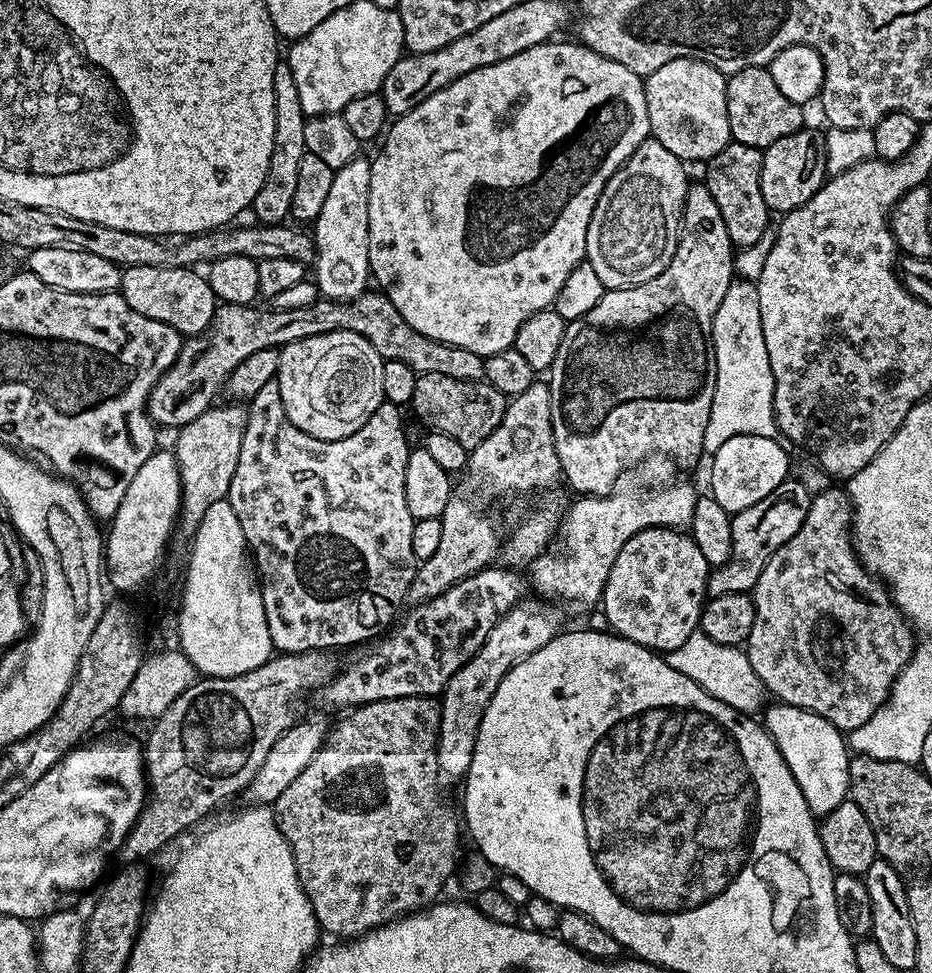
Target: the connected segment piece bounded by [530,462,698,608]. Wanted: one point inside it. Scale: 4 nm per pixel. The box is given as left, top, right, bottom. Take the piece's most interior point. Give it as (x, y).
(591, 534)

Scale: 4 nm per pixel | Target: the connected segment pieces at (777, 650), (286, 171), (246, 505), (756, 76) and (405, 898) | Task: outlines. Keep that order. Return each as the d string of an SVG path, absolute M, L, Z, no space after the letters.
M829 486L824 491L813 495L812 505L806 514L806 522L798 526L798 534L794 534L794 538L790 538L786 546L778 546L778 550L774 550L770 562L766 562L766 570L762 570L750 595L754 602L754 626L750 626L750 634L746 641L748 661L750 666L754 666L754 674L758 674L765 689L771 695L773 692L779 703L818 714L826 718L826 722L830 722L841 732L847 734L858 726L862 726L862 722L870 719L888 701L894 682L912 656L914 633L912 625L901 614L900 607L892 601L892 593L888 591L884 581L869 572L856 557L856 550L852 543L852 503L848 501L847 491L843 487Z
M286 62L277 63L274 70L274 150L270 154L270 166L266 170L266 182L262 190L254 194L250 212L261 224L278 224L289 219L294 190L298 183L298 165L301 164L306 146L306 122L308 117L302 110L302 101L298 98L298 85L294 83L294 74Z
M275 379L266 382L266 386L262 386L262 390L258 390L258 394L254 394L252 399L247 401L246 407L248 410L246 434L242 438L242 454L238 454L238 470L234 474L234 482L230 482L228 501L230 506L234 506L234 514L238 514L242 534L246 534L248 550L258 573L260 593L266 610L266 626L270 626L273 649L280 654L337 650L336 648L348 648L351 644L360 644L363 640L371 641L379 637L382 630L387 629L397 619L401 611L400 603L403 605L407 601L410 582L418 567L414 546L410 546L414 521L410 514L410 506L406 506L404 497L410 443L408 444L408 436L404 433L404 420L400 417L401 409L395 404L382 403L378 406L378 410L374 410L374 414L370 414L366 426L362 426L354 434L341 440L319 440L298 430L298 426L290 422L282 406L282 394Z
M767 67L743 68L727 77L726 114L733 141L766 149L778 142L778 138L786 138L786 134L794 134L805 127L804 111L801 105L790 101L778 90Z
M411 696L410 698L394 698L393 700L379 700L369 704L361 704L347 713L345 720L331 725L327 740L310 758L310 766L282 790L274 805L276 813L276 825L286 838L290 850L294 854L294 862L298 870L300 885L304 888L306 898L316 915L316 923L325 933L332 938L355 938L365 936L367 932L373 932L383 924L391 920L399 920L400 917L421 911L441 899L440 891L444 883L452 876L452 871L457 871L456 855L460 852L460 832L462 836L462 820L450 805L444 804L440 797L440 784L436 770L436 735L440 732L440 706L433 697Z

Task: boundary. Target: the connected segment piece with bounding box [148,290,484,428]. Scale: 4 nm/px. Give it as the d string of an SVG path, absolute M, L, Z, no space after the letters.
M365 290L353 300L316 298L313 304L300 302L295 308L260 307L220 304L206 330L181 343L178 358L165 370L148 395L148 417L153 424L160 428L181 428L194 422L198 414L213 407L215 396L228 383L228 375L238 362L246 362L250 354L258 354L258 350L267 348L281 349L290 342L331 332L362 334L362 338L378 350L384 361L406 362L410 370L422 376L446 374L459 380L484 380L484 357L474 354L474 350L462 350L462 346L450 346L446 342L426 338L426 334L418 334L418 330L398 314L394 302L379 290Z

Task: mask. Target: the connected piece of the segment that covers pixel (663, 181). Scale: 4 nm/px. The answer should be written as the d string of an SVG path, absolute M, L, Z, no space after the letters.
M649 138L637 146L632 157L606 182L592 211L584 251L587 264L594 266L605 289L633 288L642 282L650 282L650 278L658 278L658 274L662 274L662 270L670 266L670 258L674 258L676 239L680 233L680 215L690 183L690 177L684 173L684 168L685 161L670 154L670 150L662 146L662 142Z

